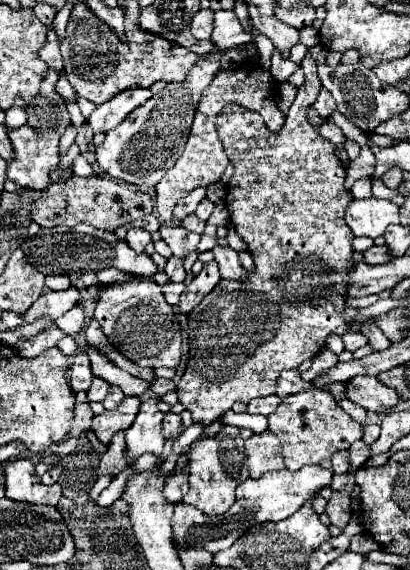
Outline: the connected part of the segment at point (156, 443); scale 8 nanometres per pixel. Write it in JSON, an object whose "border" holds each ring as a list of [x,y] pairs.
{"border":[[[148,399],[140,405],[140,411],[126,431],[126,447],[132,453],[132,459],[138,459],[142,453],[160,455],[164,447],[164,437],[160,433],[160,421],[164,413],[158,409],[158,399]]]}

